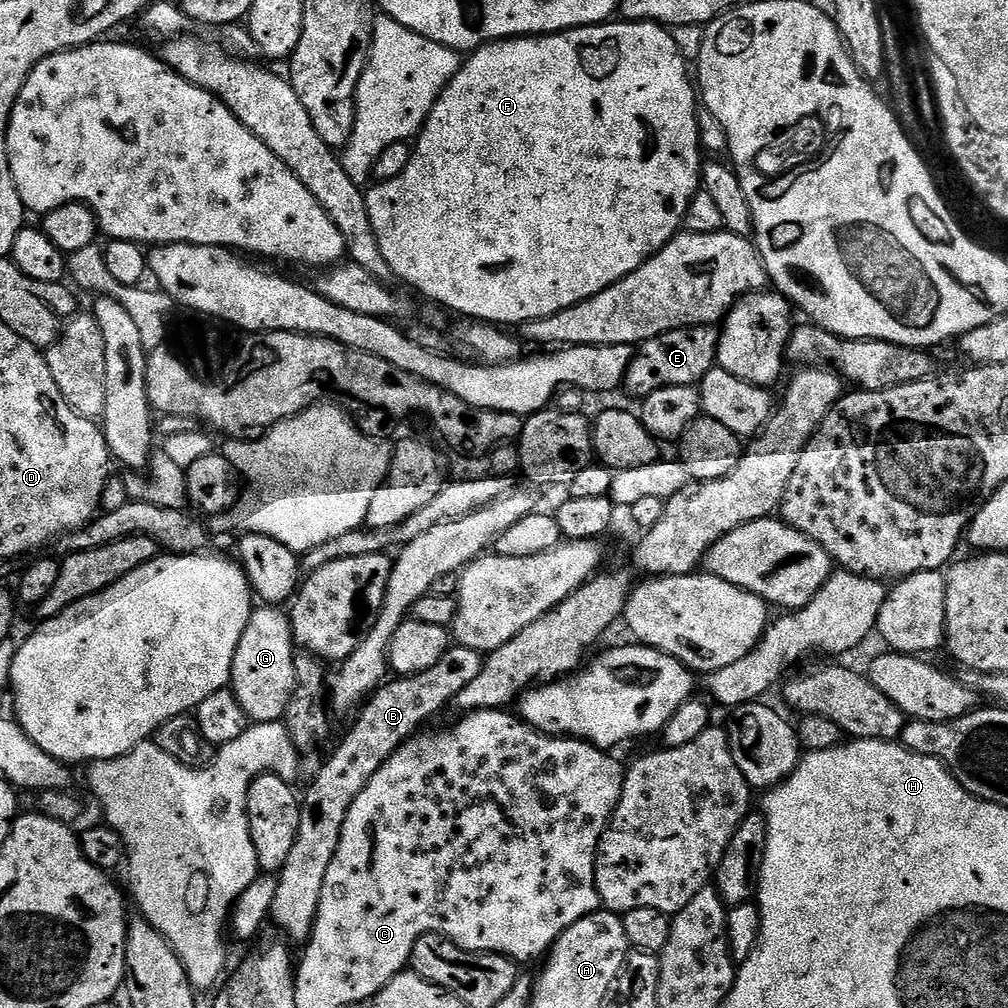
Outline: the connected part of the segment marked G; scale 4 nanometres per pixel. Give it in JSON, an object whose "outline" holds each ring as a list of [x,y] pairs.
{"outline":[[[276,606],[255,609],[242,630],[242,642],[232,663],[232,693],[238,698],[249,721],[257,724],[280,722],[294,694],[294,662],[298,652],[292,643],[292,622],[287,611]]]}

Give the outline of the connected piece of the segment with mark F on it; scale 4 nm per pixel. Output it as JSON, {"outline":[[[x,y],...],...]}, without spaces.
{"outline":[[[647,22],[616,23],[591,24],[588,28],[571,28],[569,32],[554,32],[546,36],[518,36],[510,40],[485,42],[461,63],[458,74],[454,74],[452,81],[444,87],[440,100],[430,110],[424,127],[420,130],[420,135],[415,137],[414,143],[411,145],[409,165],[397,177],[390,178],[389,181],[373,183],[366,192],[370,226],[374,226],[374,234],[378,238],[382,258],[386,258],[392,275],[397,281],[405,280],[410,287],[417,288],[426,299],[433,300],[434,303],[441,304],[442,307],[449,308],[452,312],[461,312],[464,318],[471,318],[476,322],[487,322],[497,326],[512,326],[508,324],[522,326],[527,320],[546,318],[550,314],[558,314],[558,310],[566,310],[586,298],[594,298],[594,294],[614,286],[614,282],[618,282],[622,278],[626,278],[634,270],[638,270],[638,266],[642,266],[654,253],[665,248],[677,236],[681,231],[688,203],[695,198],[697,192],[701,191],[702,188],[700,183],[702,149],[700,147],[698,118],[696,117],[698,92],[694,87],[693,77],[692,80],[688,77],[690,64],[679,53],[671,31],[665,28],[664,25]]]}

